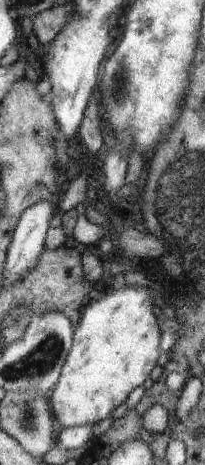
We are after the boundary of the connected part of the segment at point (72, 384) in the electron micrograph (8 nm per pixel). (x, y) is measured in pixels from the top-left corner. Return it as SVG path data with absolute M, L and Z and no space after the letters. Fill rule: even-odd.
M146 281L142 287L127 285L116 291L106 292L85 309L73 333L73 345L66 357L58 382L48 396L50 405L54 407L54 416L58 417L60 431L66 427L98 424L109 417L116 407L125 403L130 393L142 386L150 377L162 354L160 343L163 333L160 330L160 321L155 318L152 311L154 303L150 296L151 292L150 289L146 289Z

